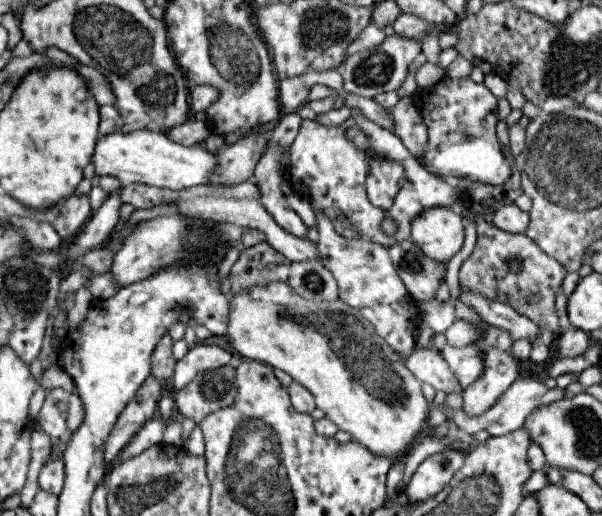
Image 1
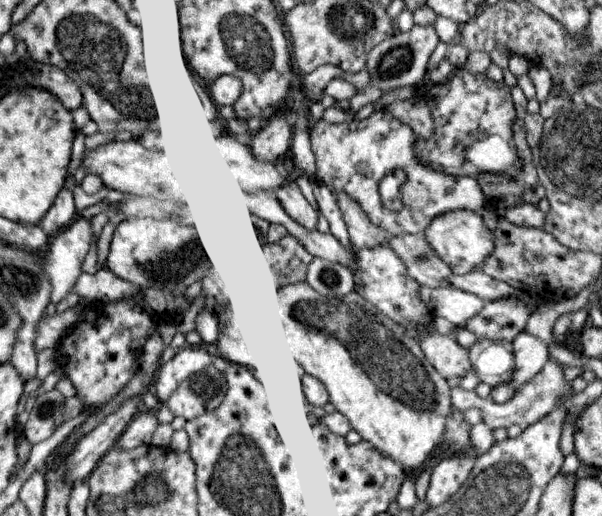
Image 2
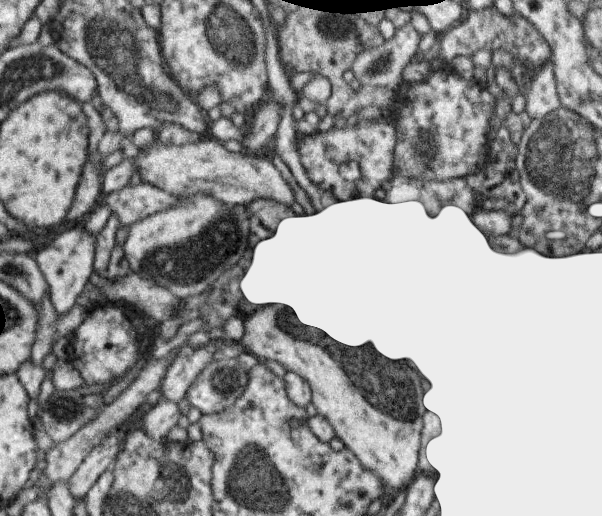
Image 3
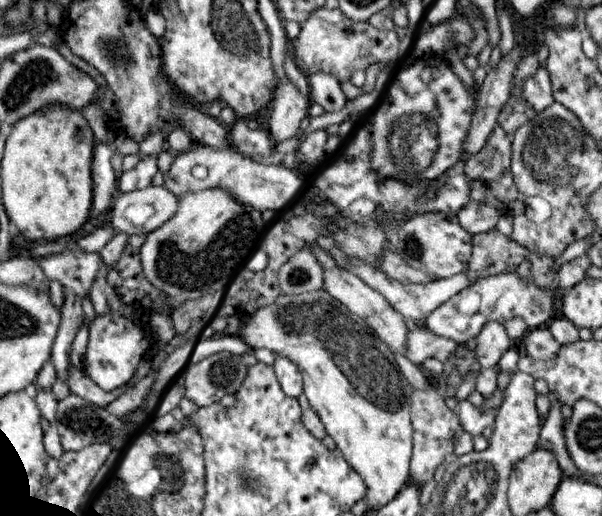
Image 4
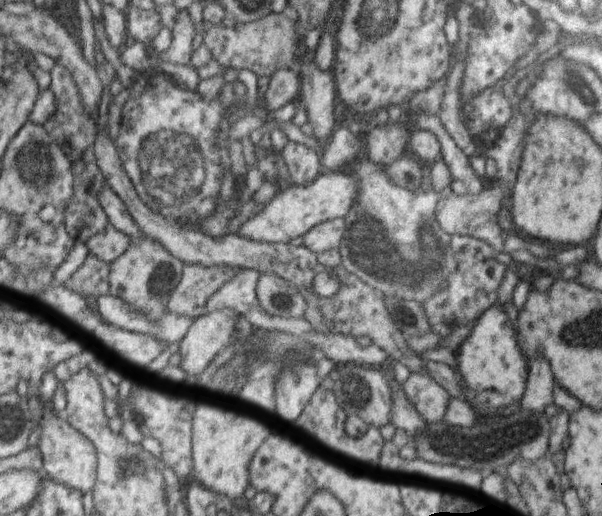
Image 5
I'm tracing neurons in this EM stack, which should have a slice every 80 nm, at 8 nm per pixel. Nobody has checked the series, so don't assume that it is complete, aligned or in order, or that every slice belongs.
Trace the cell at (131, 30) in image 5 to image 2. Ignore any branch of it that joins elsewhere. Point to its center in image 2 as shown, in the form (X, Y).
(444, 0)

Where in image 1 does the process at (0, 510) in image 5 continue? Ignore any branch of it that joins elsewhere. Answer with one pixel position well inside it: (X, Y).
(563, 515)

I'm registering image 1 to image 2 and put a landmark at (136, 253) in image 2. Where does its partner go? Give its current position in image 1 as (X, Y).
(153, 249)

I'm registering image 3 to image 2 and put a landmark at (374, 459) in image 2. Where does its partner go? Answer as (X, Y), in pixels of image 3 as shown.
(358, 463)

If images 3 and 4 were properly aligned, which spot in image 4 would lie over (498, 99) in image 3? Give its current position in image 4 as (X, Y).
(489, 94)

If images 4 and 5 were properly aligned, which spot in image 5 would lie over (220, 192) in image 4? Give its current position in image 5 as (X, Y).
(387, 199)

